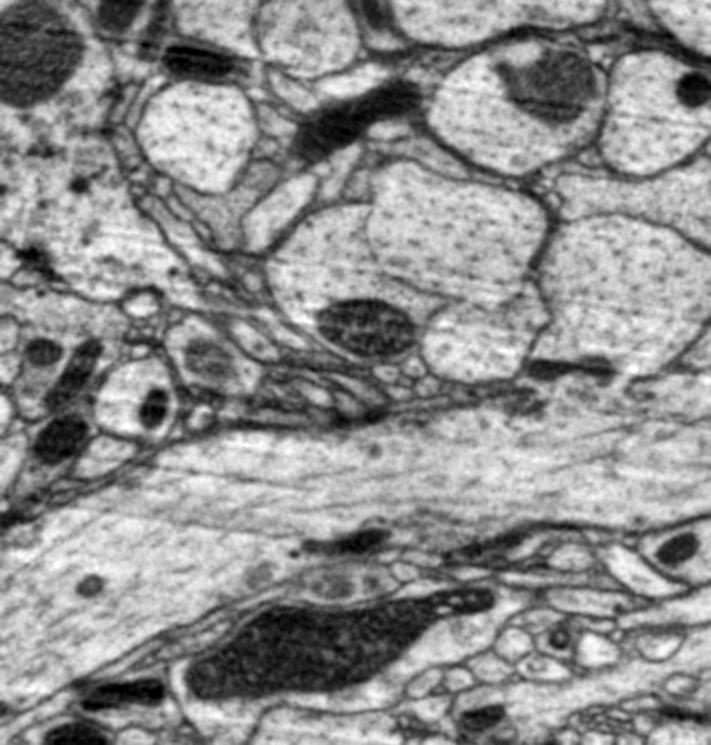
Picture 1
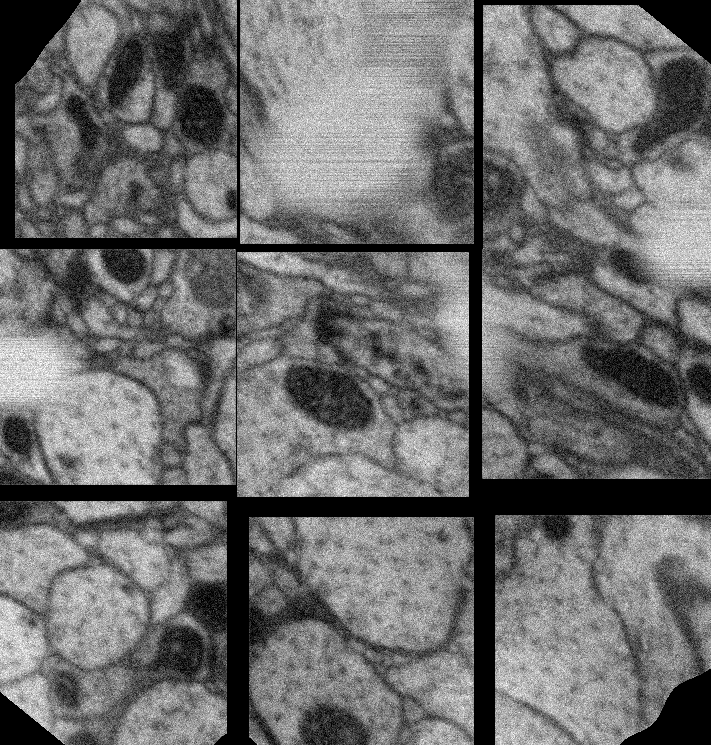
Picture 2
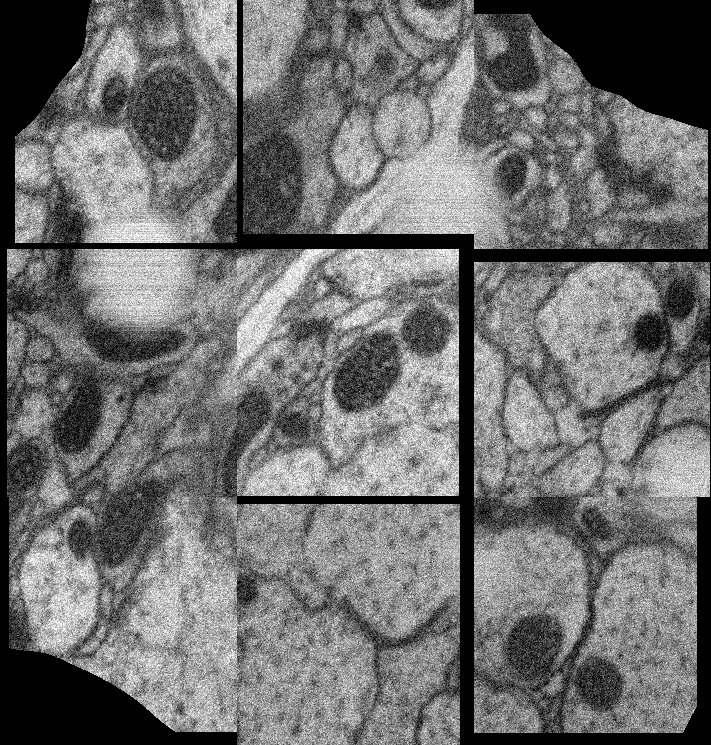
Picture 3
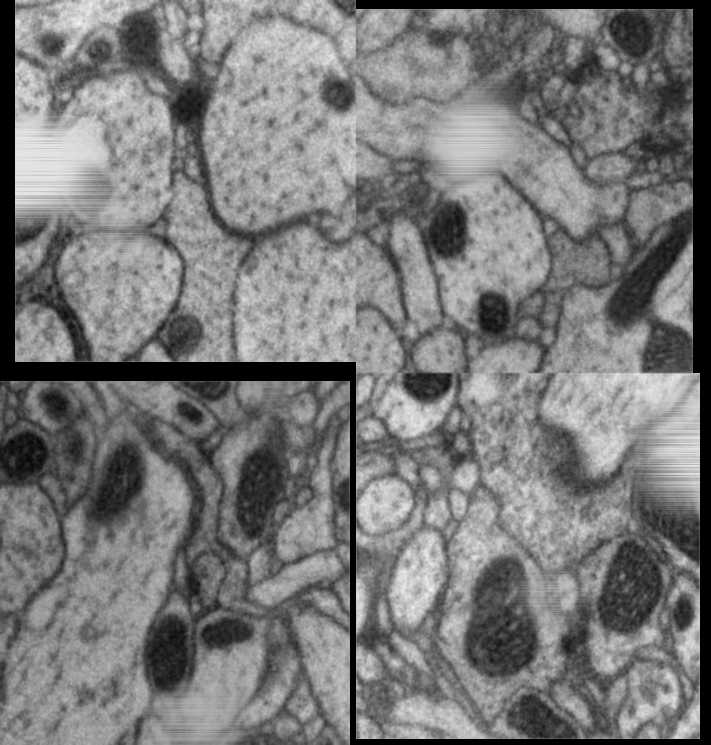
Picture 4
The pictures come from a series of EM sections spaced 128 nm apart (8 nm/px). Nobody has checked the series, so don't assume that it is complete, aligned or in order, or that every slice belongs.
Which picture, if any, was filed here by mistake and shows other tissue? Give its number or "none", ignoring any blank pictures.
none

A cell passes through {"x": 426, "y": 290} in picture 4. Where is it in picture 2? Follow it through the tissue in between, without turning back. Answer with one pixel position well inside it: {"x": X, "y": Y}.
{"x": 148, "y": 564}

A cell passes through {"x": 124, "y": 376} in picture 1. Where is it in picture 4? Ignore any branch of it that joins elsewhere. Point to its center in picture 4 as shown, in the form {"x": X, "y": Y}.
{"x": 388, "y": 502}

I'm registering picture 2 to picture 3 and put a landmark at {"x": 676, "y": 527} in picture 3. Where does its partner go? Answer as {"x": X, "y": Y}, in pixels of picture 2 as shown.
{"x": 133, "y": 687}

